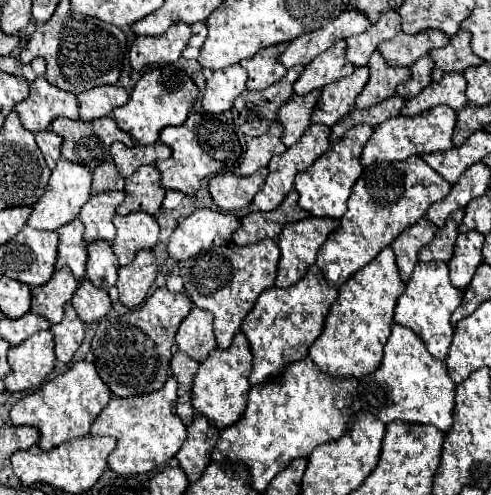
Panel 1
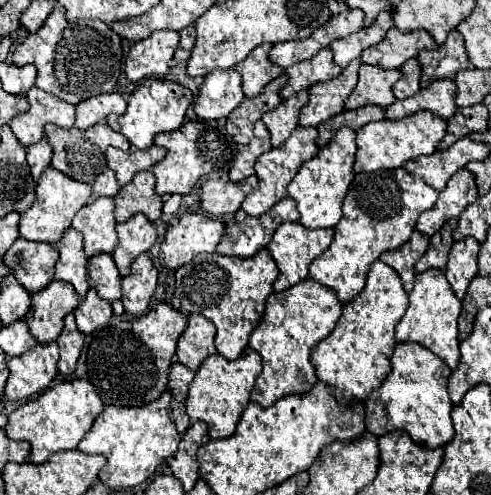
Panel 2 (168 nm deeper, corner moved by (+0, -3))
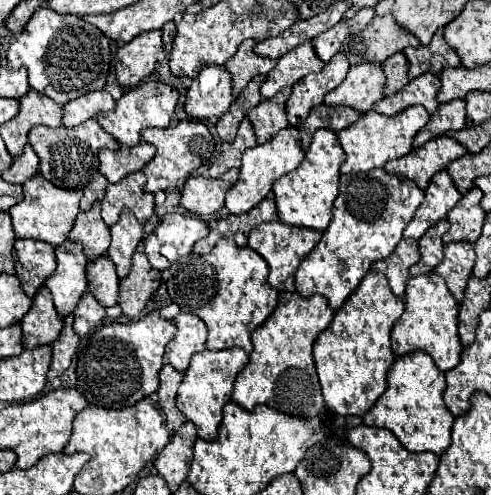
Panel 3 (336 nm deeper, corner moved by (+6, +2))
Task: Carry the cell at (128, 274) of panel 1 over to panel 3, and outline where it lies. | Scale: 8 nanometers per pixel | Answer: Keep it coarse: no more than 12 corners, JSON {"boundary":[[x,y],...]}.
{"boundary":[[145,253],[119,283],[117,303],[137,317],[159,287],[161,273]]}

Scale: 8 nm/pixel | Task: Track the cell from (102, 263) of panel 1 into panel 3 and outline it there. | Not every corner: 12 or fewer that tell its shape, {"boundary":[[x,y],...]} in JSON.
{"boundary":[[109,257],[87,263],[89,291],[103,307],[117,303],[119,277]]}

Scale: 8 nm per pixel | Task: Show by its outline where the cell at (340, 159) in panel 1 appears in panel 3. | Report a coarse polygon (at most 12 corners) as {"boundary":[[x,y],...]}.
{"boundary":[[317,129],[273,185],[279,219],[325,231],[345,151]]}

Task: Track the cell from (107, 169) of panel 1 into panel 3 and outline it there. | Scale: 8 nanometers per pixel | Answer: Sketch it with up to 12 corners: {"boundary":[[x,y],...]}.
{"boundary":[[101,173],[83,189],[81,209],[89,209],[93,201],[103,199],[107,177]]}

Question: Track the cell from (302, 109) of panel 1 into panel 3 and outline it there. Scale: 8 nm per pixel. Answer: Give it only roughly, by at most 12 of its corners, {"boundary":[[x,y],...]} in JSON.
{"boundary":[[291,87],[247,113],[259,143],[289,125]]}

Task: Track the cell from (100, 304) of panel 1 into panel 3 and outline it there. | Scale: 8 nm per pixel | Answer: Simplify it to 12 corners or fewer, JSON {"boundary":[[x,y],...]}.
{"boundary":[[87,291],[75,307],[73,327],[83,337],[105,319],[105,307]]}

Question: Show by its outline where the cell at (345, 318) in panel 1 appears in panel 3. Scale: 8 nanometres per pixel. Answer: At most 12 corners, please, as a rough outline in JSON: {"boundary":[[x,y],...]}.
{"boundary":[[369,271],[315,339],[325,405],[361,417],[387,389],[403,313]]}

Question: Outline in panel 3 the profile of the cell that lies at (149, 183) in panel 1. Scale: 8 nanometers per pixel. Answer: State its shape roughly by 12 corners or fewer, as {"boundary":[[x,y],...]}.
{"boundary":[[145,173],[107,185],[101,215],[109,225],[129,207],[141,223],[153,215]]}

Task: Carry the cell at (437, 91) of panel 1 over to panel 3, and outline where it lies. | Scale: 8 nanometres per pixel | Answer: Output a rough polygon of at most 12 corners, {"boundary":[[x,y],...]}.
{"boundary":[[433,73],[409,81],[373,111],[393,117],[411,105],[435,113],[439,77]]}

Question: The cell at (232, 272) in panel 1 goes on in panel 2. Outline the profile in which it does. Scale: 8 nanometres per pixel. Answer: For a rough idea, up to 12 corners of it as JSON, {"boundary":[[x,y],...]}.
{"boundary":[[197,254],[175,272],[183,314],[215,324],[233,360],[265,314],[279,268]]}

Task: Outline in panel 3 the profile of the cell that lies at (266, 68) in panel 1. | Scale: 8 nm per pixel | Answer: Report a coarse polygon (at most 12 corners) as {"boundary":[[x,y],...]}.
{"boundary":[[255,39],[239,45],[233,59],[225,63],[233,75],[235,95],[255,75],[267,75],[273,59],[259,57]]}

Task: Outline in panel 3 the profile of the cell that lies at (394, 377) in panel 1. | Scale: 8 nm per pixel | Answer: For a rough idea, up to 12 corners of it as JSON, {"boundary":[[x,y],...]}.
{"boundary":[[429,353],[395,357],[363,415],[409,451],[441,455],[453,415]]}

